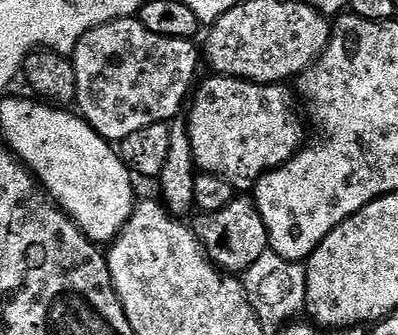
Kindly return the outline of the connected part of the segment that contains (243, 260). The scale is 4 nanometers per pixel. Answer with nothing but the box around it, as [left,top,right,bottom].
[191,197,270,273]

